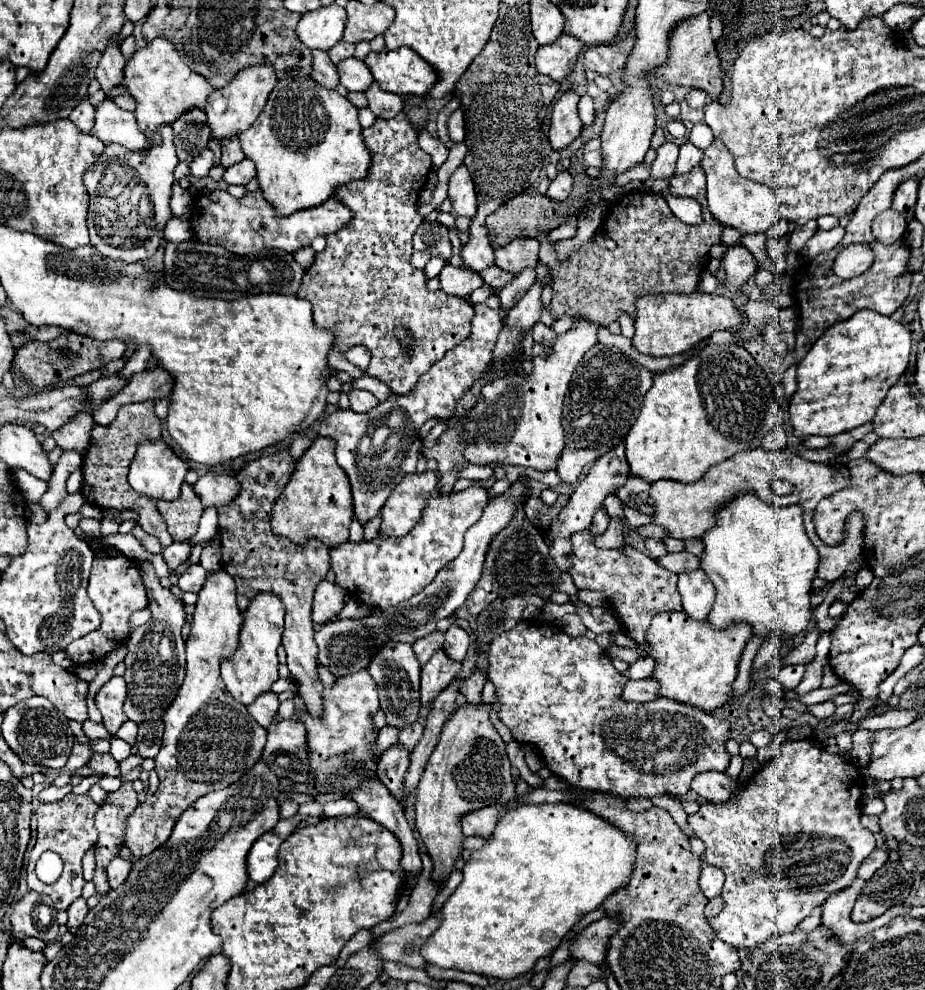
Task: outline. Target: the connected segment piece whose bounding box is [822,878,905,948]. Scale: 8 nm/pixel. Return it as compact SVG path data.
M856 878L846 890L840 890L836 894L832 894L824 904L824 916L822 916L822 926L830 928L834 938L840 940L844 946L854 946L860 938L864 938L866 934L871 934L874 930L886 925L890 920L899 914L905 913L902 905L897 905L889 909L885 914L870 920L868 923L854 924L850 920L850 912L854 908L856 898L862 894L864 888L864 880Z

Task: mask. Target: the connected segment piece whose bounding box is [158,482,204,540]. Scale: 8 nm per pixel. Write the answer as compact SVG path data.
M182 484L182 494L172 500L158 500L158 510L168 524L168 532L174 540L188 540L198 532L198 520L204 512L200 498L194 494L190 484Z

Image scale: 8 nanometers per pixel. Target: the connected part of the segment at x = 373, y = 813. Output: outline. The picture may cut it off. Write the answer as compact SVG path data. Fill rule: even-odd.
M370 778L370 780L364 780L356 790L352 790L350 798L358 804L364 816L382 824L398 838L402 846L402 868L406 870L406 874L420 872L422 860L418 854L414 832L406 822L402 806L388 792L388 788L378 778Z

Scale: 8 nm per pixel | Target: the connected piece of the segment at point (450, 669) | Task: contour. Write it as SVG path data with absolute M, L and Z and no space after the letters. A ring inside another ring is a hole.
M436 652L424 666L422 666L422 684L420 684L420 700L424 706L436 700L436 696L456 678L460 672L460 664L450 662L444 652Z

